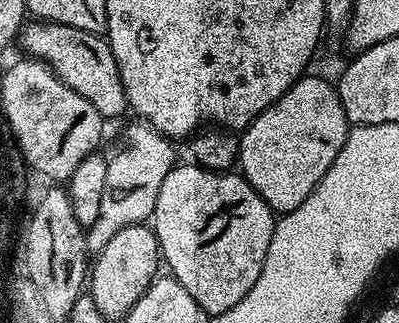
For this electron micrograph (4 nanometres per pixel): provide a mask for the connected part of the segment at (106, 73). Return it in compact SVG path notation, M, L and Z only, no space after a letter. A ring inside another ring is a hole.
M30 19L20 29L20 45L23 54L46 62L47 67L56 74L76 95L84 95L103 119L118 117L127 112L126 96L116 67L116 59L110 50L105 36L80 31L76 27L58 25L54 21Z

